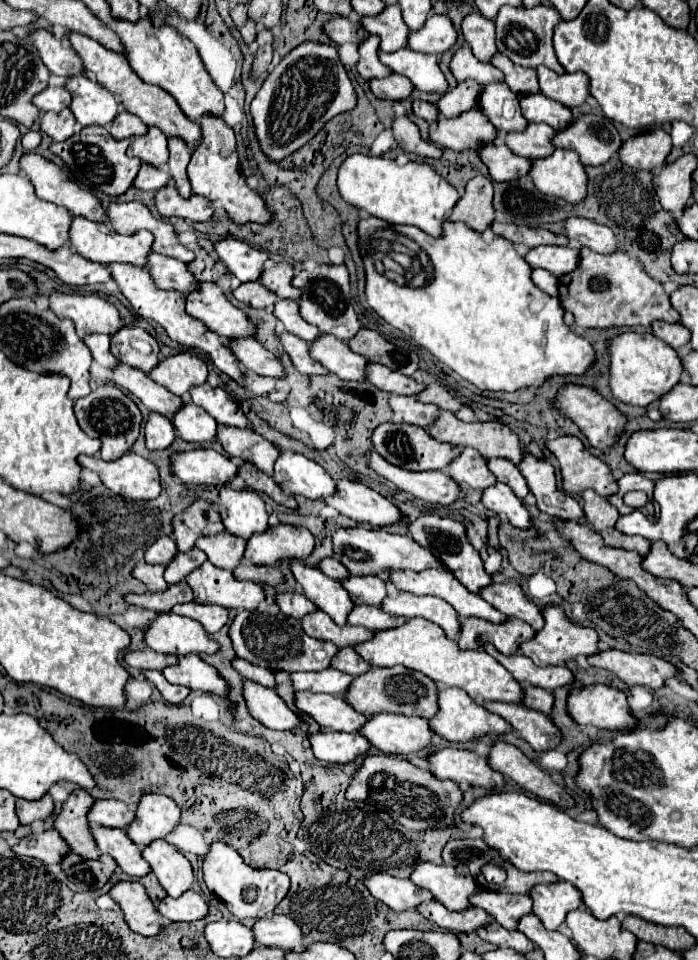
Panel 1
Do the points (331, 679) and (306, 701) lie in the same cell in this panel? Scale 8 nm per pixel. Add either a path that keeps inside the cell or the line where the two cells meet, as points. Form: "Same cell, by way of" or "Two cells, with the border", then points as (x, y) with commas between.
Two cells, with the border (297, 691), (308, 691), (313, 692), (314, 694), (324, 693), (332, 696), (344, 697)

